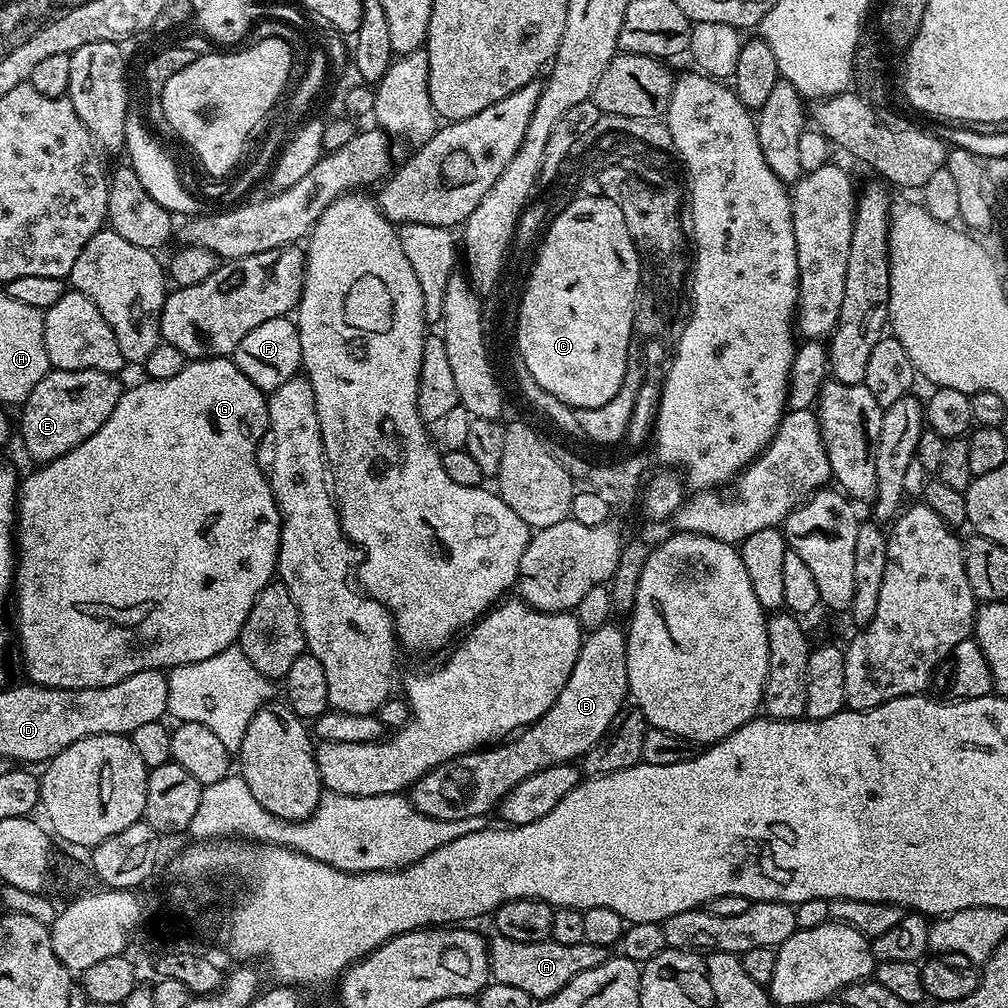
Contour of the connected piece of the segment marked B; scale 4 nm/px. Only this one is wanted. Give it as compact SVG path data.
M616 622L591 629L583 637L580 657L574 662L574 670L570 670L570 678L566 678L566 686L562 686L562 694L558 694L554 706L550 706L542 718L495 746L467 752L465 756L442 762L442 766L434 766L434 770L422 774L410 789L412 805L430 818L487 817L488 812L495 813L502 798L506 798L518 782L530 778L530 774L538 774L538 770L555 764L579 761L590 746L606 734L610 722L614 722L629 699L627 649L625 629L621 625L619 628Z

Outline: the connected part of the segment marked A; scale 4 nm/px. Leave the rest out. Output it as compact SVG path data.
M499 934L493 937L488 946L491 979L498 984L518 986L518 990L526 990L526 994L530 994L536 1002L558 994L558 990L562 990L562 986L566 986L570 978L578 978L582 970L594 970L594 966L602 966L602 962L610 955L609 949L593 944L562 946L562 942L554 942L552 939L542 942L514 942L514 938Z

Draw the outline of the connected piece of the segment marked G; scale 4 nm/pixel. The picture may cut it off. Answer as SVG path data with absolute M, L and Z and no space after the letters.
M196 358L196 359L193 359L193 360L192 360L192 361L191 361L191 362L188 362L188 363L185 363L185 366L184 366L184 369L183 369L183 370L181 370L181 372L179 372L179 374L174 374L174 378L162 378L162 379L161 379L161 380L150 380L150 379L145 379L145 380L144 380L144 381L143 381L143 383L144 383L144 384L136 384L136 385L134 385L134 386L133 386L133 388L132 388L132 389L130 389L130 390L129 390L129 392L128 392L128 389L127 389L127 390L124 390L124 391L121 391L121 394L120 394L120 401L119 401L119 402L118 402L118 406L114 406L114 414L110 414L110 418L106 418L106 422L102 422L102 426L101 426L101 427L100 427L100 428L99 428L99 429L98 429L98 430L94 430L94 434L90 434L90 438L86 438L86 442L82 442L82 443L81 443L81 444L79 444L79 445L78 445L78 446L74 446L74 450L70 450L70 451L69 451L69 452L67 452L67 453L66 453L66 454L62 454L62 458L54 458L54 459L53 459L53 460L52 460L52 461L50 461L50 463L49 463L49 464L41 464L41 465L39 465L39 466L36 466L36 467L33 467L33 469L34 469L34 470L33 470L33 472L32 472L32 473L30 473L30 474L29 474L29 476L28 476L28 477L26 477L26 478L25 478L25 480L24 480L24 477L23 477L23 479L21 479L21 480L20 480L20 481L19 481L19 484L18 484L18 507L17 507L17 509L16 509L16 519L17 519L17 521L18 521L18 531L17 531L17 532L16 532L16 533L15 533L15 536L14 536L14 547L15 547L15 549L16 549L16 566L15 566L15 569L14 569L14 608L15 608L15 604L16 604L16 620L15 620L15 616L14 616L14 636L15 636L15 639L16 639L16 636L17 636L17 638L18 638L18 639L20 639L20 656L21 656L21 658L22 658L22 659L24 659L24 672L25 672L25 674L26 674L26 675L28 675L28 676L25 676L25 677L27 677L27 679L28 679L28 680L29 680L29 681L31 681L31 683L34 683L34 684L41 684L41 685L42 685L42 686L46 686L46 687L47 687L47 688L65 688L65 689L66 689L66 690L86 690L86 689L87 689L87 688L101 688L101 687L102 687L102 686L114 686L114 685L115 685L115 684L117 684L117 683L118 683L118 682L122 682L122 681L123 681L123 680L125 680L125 679L126 679L126 678L130 678L130 674L138 674L138 673L139 673L139 672L141 672L141 671L142 671L142 670L150 670L150 669L151 669L151 668L159 668L159 669L161 669L161 670L167 670L167 669L170 669L170 668L177 668L177 667L178 667L178 666L182 666L182 665L183 665L183 664L189 664L189 663L190 663L190 662L202 662L202 658L214 658L214 654L222 654L222 650L226 650L226 649L227 649L227 648L231 648L231 647L233 647L233 645L235 645L235 644L236 644L236 643L237 643L237 641L239 641L239 638L240 638L240 631L241 631L241 630L242 630L242 626L243 626L243 625L244 625L244 623L245 623L245 622L246 622L246 618L247 618L247 617L248 617L248 615L249 615L249 614L250 614L250 606L254 606L254 598L258 598L258 594L259 594L259 593L260 593L260 592L261 592L261 590L263 590L263 588L265 588L265 587L266 587L266 586L267 586L267 584L271 584L271 583L273 583L273 580L274 580L274 577L275 577L275 576L276 576L276 575L277 575L277 570L276 570L276 563L277 563L277 562L278 562L278 554L279 554L279 553L280 553L280 511L279 511L279 510L278 510L278 506L277 506L277 505L276 505L276 499L275 499L275 498L274 498L274 494L273 494L273 493L272 493L272 485L271 485L271 483L270 483L270 480L269 480L269 477L268 477L268 476L267 476L267 475L266 475L266 472L265 472L265 469L264 469L264 472L263 472L263 470L262 470L262 469L260 469L260 464L259 464L259 462L258 462L258 461L256 461L256 451L258 451L258 450L259 450L259 448L260 448L260 439L262 439L262 438L263 438L263 436L264 436L264 439L265 439L265 436L266 436L266 433L267 433L267 432L268 432L268 402L267 402L267 399L266 399L266 396L265 396L265 393L263 393L263 392L261 392L261 390L260 390L260 388L259 388L259 387L258 387L258 386L254 386L254 382L250 382L250 378L246 378L246 374L242 374L242 370L238 370L238 366L237 366L237 365L236 365L236 362L235 362L235 359L232 359L232 358Z

